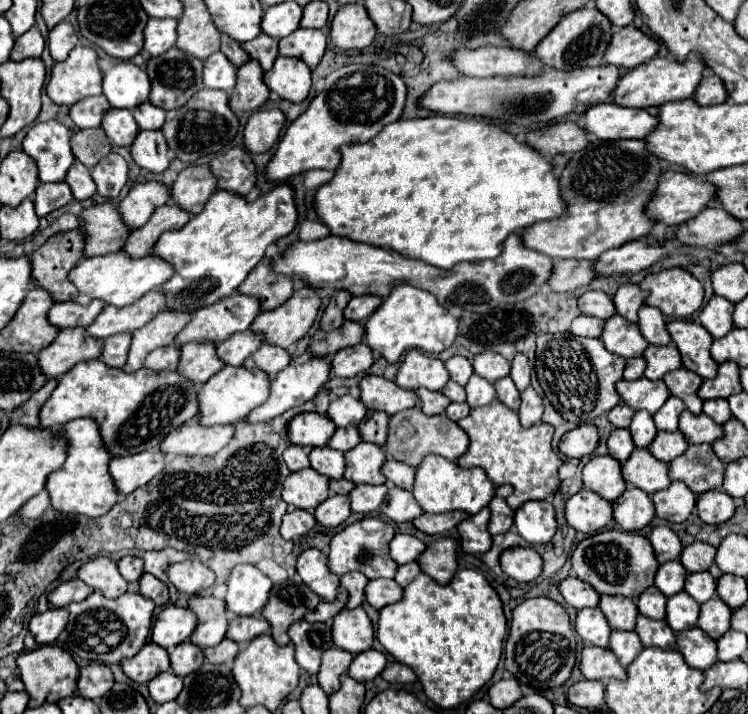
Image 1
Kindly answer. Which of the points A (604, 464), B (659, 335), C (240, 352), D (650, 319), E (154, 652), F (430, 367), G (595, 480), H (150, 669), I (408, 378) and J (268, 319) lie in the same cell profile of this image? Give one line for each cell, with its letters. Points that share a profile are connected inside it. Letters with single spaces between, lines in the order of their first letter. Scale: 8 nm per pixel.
A G
B D
C
E H
F I
J

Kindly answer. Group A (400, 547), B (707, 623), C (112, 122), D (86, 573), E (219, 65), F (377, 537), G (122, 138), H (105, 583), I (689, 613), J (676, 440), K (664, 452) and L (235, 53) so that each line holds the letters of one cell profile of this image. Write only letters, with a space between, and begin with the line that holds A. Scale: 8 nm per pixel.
A
B
C G
D H
E
F
I
J K
L

